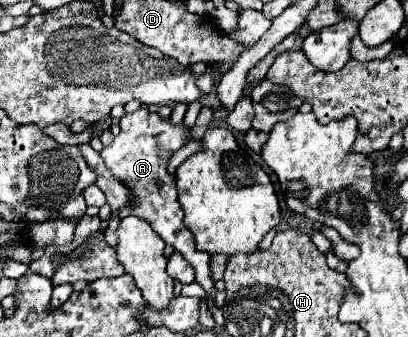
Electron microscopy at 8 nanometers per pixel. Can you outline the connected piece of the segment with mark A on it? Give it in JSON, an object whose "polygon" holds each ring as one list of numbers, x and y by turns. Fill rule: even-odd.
{"polygon":[[139,108,133,114,123,114,121,122,121,134,113,138,113,142,101,150,101,158,105,160,107,168,113,172,113,176,121,182,125,182,133,192,135,200,131,206,125,206,121,210,121,218,135,214,151,224,151,228,163,238,165,244,173,246,193,268,195,268,195,282,203,286,205,292,211,292,215,288,211,270,209,270,209,254,199,252,195,248,193,234,183,224,183,210,177,202,177,190,175,190,175,178,167,172,167,160,175,150,179,150,185,140,189,138,189,130,181,126,173,126,167,118,161,118,157,112,151,112,147,108]]}

